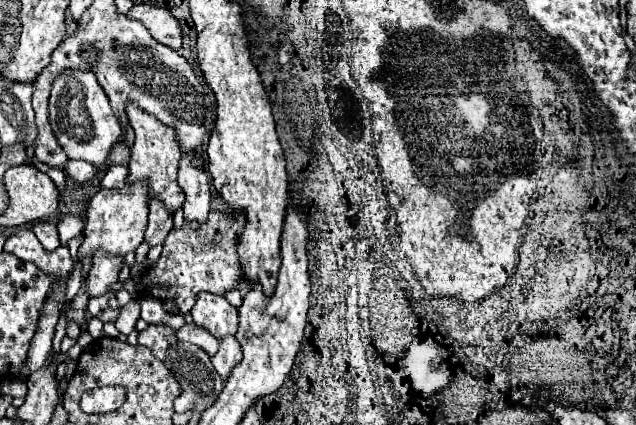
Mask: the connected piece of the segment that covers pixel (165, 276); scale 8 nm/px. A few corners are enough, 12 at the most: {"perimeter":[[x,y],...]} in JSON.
{"perimeter":[[211,210],[173,228],[139,298],[227,294],[245,276],[235,252],[247,218]]}

